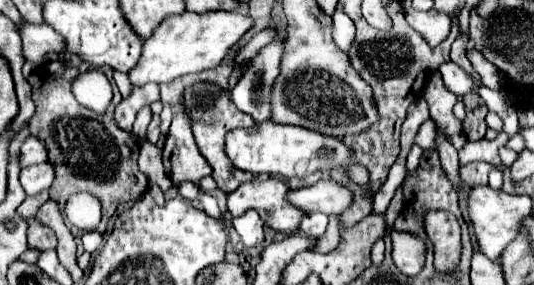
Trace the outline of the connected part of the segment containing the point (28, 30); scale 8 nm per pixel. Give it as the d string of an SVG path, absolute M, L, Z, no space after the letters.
M24 23L20 35L22 35L22 45L24 45L24 57L34 63L42 63L44 53L50 53L50 51L64 53L66 51L64 39L46 23L44 25Z

